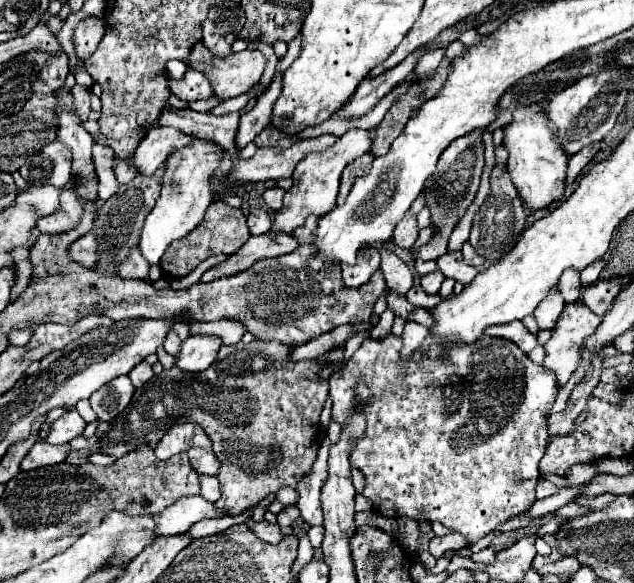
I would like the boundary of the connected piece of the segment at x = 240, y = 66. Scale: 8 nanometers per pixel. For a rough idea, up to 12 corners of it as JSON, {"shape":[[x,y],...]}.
{"shape":[[199,41],[189,67],[215,83],[215,95],[247,93],[263,75],[267,59],[245,49],[213,57]]}

